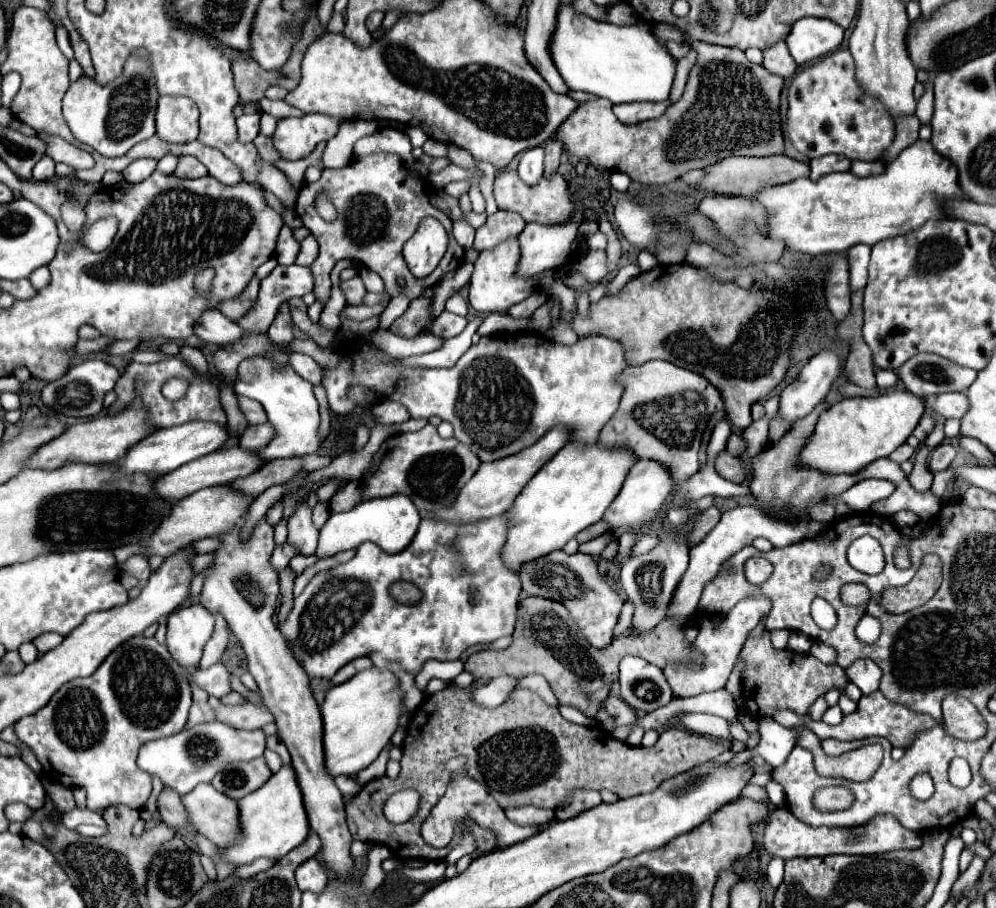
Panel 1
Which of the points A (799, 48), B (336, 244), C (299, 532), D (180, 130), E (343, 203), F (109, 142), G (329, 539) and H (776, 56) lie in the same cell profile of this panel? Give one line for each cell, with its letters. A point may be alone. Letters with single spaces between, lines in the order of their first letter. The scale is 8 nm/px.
A
B E
C
D
F
G
H

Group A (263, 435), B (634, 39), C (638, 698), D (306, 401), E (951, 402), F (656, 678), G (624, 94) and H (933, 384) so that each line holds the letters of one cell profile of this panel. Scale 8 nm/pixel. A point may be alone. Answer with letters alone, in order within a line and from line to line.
A
B G
C F
D
E
H

